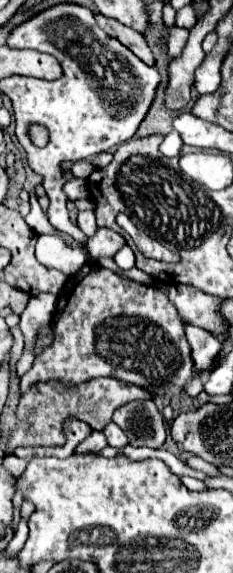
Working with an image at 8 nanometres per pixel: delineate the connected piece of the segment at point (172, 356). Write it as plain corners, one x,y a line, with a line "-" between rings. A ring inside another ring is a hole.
84,264
82,270
70,276
58,294
56,310
52,316
52,344
46,346
34,360
34,366
22,376
16,396
22,398
32,386
40,382
60,382
64,388
76,388
92,378
118,378
128,384
136,384
150,392
154,398
172,400
184,392
184,386
194,378
192,350
186,338
184,322
178,318
168,296
154,288
118,276
116,272

